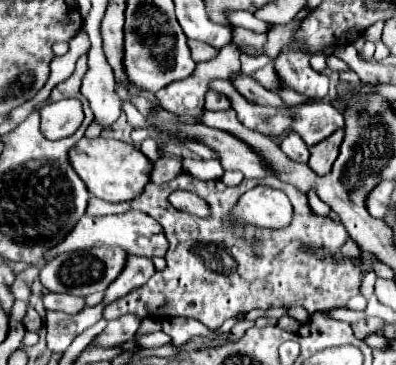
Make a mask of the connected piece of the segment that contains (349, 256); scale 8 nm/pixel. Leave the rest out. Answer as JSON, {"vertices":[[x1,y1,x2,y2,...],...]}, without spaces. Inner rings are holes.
{"vertices":[[182,170,170,182,160,186,146,184,144,194,132,200,132,208,156,218,170,242,166,252,166,268,156,272,144,286,132,290,124,298,114,300,104,308,104,318,114,320,122,314,136,314,140,318,174,318,186,316,196,318,210,330,220,328,228,318,250,312,252,308,292,308,302,306,308,312,322,308,344,306,348,298,358,294,362,282,362,250,352,242,342,224,330,218,314,218,308,206,306,196,294,186,282,186,290,190,290,202,294,206,292,222,280,230,254,228,252,224,244,228,234,228,232,234,226,234,230,222,230,212,236,208,238,198,252,186,266,184,270,178,242,180,238,186,230,188,222,180,200,180],[174,190,190,190,204,198,210,204,210,218,200,220,192,214,174,214,174,208,158,212,158,200,168,200,168,194],[156,204,156,208,154,208],[176,216,176,218,172,218],[256,240,256,244,252,244],[304,246,320,246,336,256,336,260,316,260,304,252]]}

